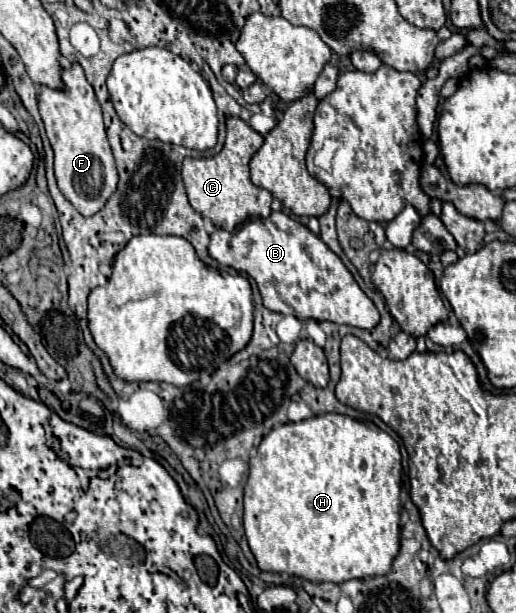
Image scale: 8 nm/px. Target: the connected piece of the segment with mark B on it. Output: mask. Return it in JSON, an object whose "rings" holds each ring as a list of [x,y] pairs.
{"rings":[[[272,212],[262,220],[250,220],[236,232],[218,228],[210,234],[208,256],[254,278],[262,302],[272,312],[294,314],[298,318],[312,318],[318,322],[328,320],[368,330],[380,320],[374,302],[360,290],[342,260],[316,234],[284,212]]]}

